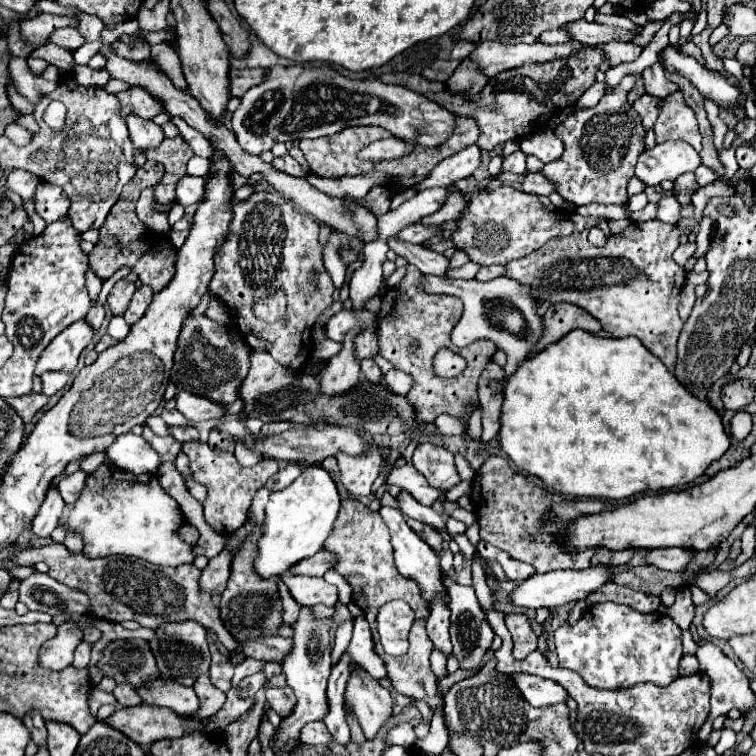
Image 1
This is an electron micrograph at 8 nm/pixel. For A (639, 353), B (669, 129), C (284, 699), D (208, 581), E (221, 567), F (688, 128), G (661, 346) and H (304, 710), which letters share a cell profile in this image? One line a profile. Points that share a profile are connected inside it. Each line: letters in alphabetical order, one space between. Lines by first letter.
A
B F
C
D E
G
H

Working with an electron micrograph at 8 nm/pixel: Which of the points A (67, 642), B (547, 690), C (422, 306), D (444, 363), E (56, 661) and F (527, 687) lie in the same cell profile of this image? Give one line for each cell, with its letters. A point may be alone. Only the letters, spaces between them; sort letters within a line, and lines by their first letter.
A E
B F
C
D

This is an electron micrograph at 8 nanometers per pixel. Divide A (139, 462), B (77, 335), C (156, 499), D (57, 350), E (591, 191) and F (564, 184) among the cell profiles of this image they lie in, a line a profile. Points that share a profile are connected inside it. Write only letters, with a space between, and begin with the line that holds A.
A
B D
C
E F

